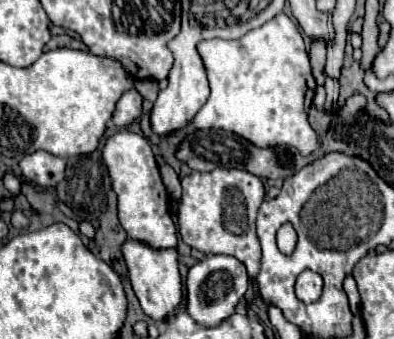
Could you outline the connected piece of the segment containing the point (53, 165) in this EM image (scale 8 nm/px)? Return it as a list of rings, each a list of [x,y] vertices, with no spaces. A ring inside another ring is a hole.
[[[35,151],[19,161],[21,173],[41,187],[55,187],[63,179],[65,159],[49,155],[47,151]]]

